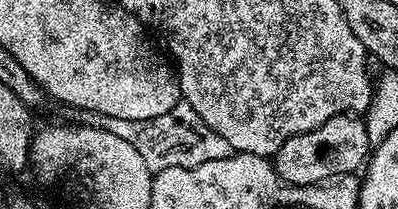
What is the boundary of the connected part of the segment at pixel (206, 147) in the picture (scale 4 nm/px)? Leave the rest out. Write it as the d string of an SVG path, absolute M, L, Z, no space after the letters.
M180 99L171 110L150 120L117 119L116 116L102 115L100 112L67 106L67 120L76 125L88 125L109 131L120 139L125 139L144 158L151 172L166 170L168 167L184 167L191 169L201 163L233 156L234 150L223 136L218 135L201 119L194 108L185 100Z

